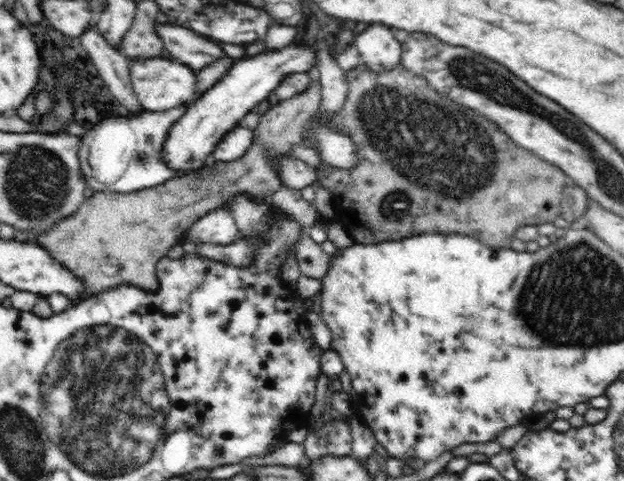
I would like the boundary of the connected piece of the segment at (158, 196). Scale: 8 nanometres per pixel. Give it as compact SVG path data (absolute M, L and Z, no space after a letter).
M317 64L308 71L311 82L305 92L295 94L289 100L279 101L263 113L259 124L252 130L252 145L239 160L225 162L212 159L211 164L207 165L205 170L199 169L186 174L178 174L163 184L143 188L137 192L95 191L77 208L77 212L73 216L63 218L61 222L55 222L53 228L49 228L47 232L39 232L37 234L38 244L48 251L51 258L84 283L84 294L81 296L81 301L122 285L134 285L143 290L155 292L159 288L157 273L159 260L166 257L173 244L184 242L185 235L196 220L205 216L209 210L221 207L223 202L227 202L237 193L248 191L250 194L260 197L279 190L282 184L277 175L277 169L275 169L275 158L292 154L291 149L295 144L303 144L307 124L320 108L321 85L316 69Z

